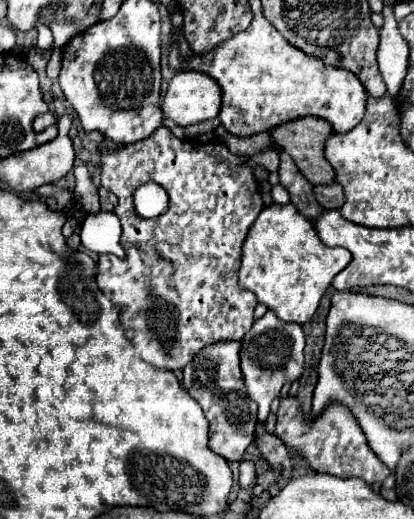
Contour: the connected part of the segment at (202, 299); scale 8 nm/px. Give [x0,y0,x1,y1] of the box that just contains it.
[96,126,278,370]

